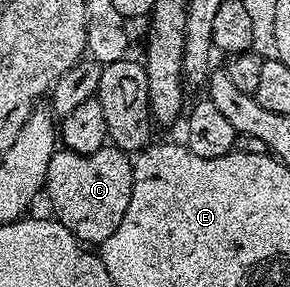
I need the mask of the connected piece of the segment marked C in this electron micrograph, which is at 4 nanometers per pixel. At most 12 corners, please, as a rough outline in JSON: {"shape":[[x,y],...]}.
{"shape":[[55,150],[53,219],[100,246],[128,210],[131,157]]}

